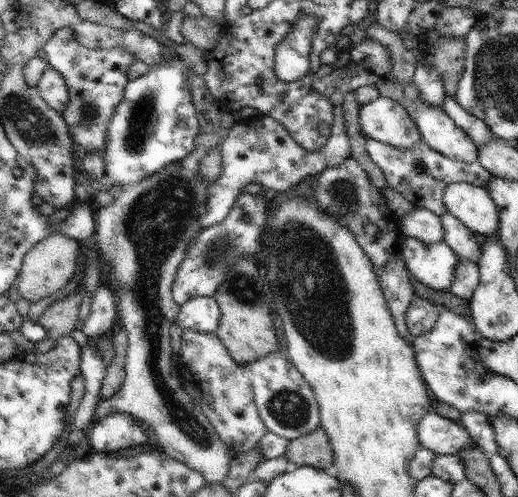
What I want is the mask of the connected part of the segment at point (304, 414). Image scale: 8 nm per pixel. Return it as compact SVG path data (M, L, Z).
M270 353L247 365L246 372L251 377L259 415L269 431L291 441L309 435L321 426L319 404L313 388L292 362L282 358L279 353Z

